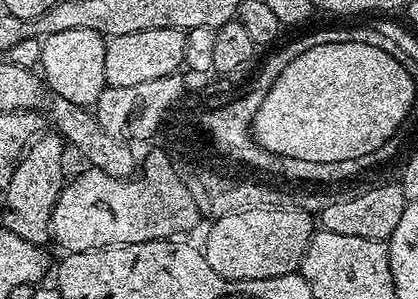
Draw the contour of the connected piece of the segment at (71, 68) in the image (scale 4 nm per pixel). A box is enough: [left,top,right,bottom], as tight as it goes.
[39,29,106,107]

